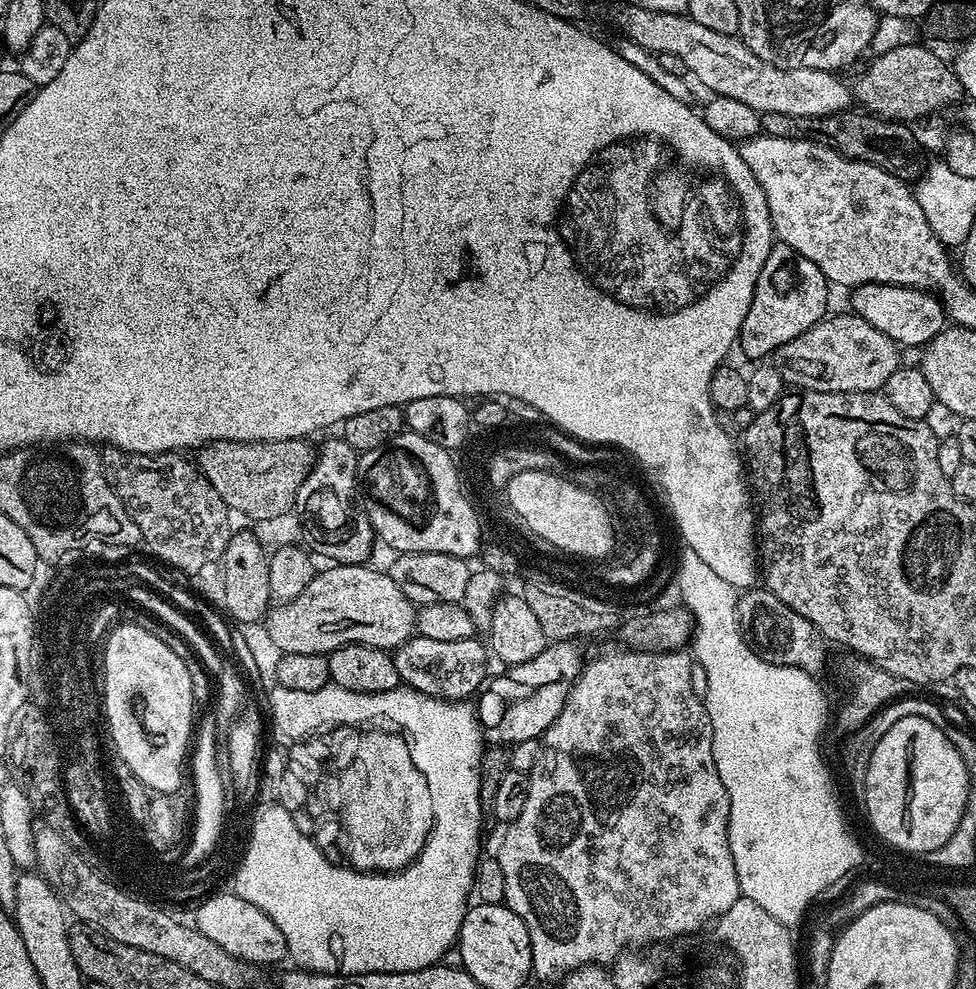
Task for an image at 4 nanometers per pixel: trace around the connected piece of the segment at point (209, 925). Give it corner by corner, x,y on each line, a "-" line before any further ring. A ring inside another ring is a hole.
231,890
220,892
217,896
210,896
194,912
195,927
199,928
202,934
206,934
206,938
218,942
218,946
222,946
222,950
226,950
232,956
257,966
276,964
280,959
288,956
286,938
282,938
282,930
278,930
278,926
274,926
271,918
262,914
258,906
250,906
246,898
236,896

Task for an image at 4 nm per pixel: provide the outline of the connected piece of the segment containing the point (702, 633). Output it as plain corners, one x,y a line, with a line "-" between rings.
684,578
690,580
690,588
681,590
678,594
692,594
686,598
678,598
679,603
685,609
694,606
691,615
691,623
694,625
694,631
691,633
690,648
694,653
695,663
702,666
702,670
706,670
708,677
706,678
706,690
702,694
702,699
708,717
710,718
710,726
712,727
712,749
714,750
714,762
718,766
718,778
722,778
722,786
726,786
726,794
730,794
730,822
728,823
728,845
730,846
730,854
734,858
734,870
738,870
738,882
740,883
740,895
743,899
753,900
758,902
758,906
762,906
762,910
766,910
766,914
770,914
778,922
782,922
785,926
793,926
800,919
805,919
807,906
813,900
823,897
823,892
827,890
831,884
836,884
843,877
849,875
849,865
853,861
857,861
857,847
845,835
844,828
841,827
840,816
837,816
836,804
833,804
832,796
829,796
829,788
825,779
825,772
822,771
819,762
819,757
822,754
822,748
816,739
824,732
824,727
829,727
830,724
830,708
828,712
828,700
824,697
824,692
820,689
820,684
813,673
806,670
798,670
794,666
782,666
781,664
772,664
764,659
759,652
753,650
747,643
740,641
742,638
742,628
728,628
728,624
724,624
724,608
736,608
738,599
738,590
734,586
730,586
730,582
725,582
722,586
716,584
716,596
712,596
714,588
710,586
708,578

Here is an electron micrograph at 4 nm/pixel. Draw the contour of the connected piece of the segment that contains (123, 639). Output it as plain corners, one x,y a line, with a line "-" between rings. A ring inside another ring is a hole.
126,622
120,627
120,632
112,636
112,644
108,644
108,716
112,716
112,732
116,732
116,742
120,750
124,753
124,759
128,760
132,768
140,773
140,776
156,788
176,788
178,782
186,780
186,761
190,756
190,745
193,743
194,715
192,711
196,708
196,696
192,693
192,672
188,669
188,664
163,640
160,636
155,636
148,628
143,628
140,624

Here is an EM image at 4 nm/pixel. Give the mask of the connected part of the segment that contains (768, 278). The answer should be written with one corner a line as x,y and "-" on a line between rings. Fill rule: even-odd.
776,242
773,243
770,254
766,258
766,266
762,266
762,274
758,274
758,282
754,286
754,298
750,302
750,310
746,314
746,322
742,322
738,348
741,348
752,362
760,362
771,354
779,353
782,346
786,346
794,338
798,338
806,330
810,330
821,320
825,319
828,308
828,279
798,250

